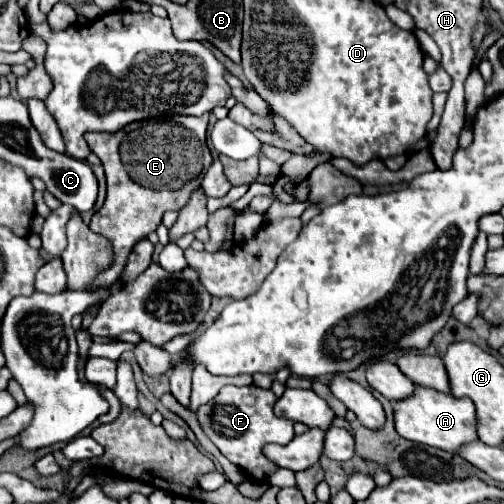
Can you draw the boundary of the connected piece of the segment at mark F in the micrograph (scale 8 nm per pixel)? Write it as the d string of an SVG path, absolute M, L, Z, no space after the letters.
M224 386L214 400L198 410L198 422L206 436L232 464L240 466L240 470L248 478L258 482L262 482L276 470L276 466L262 454L262 448L270 442L288 444L294 438L294 424L290 420L276 418L272 412L274 404L276 396L272 390L264 390L258 386Z

